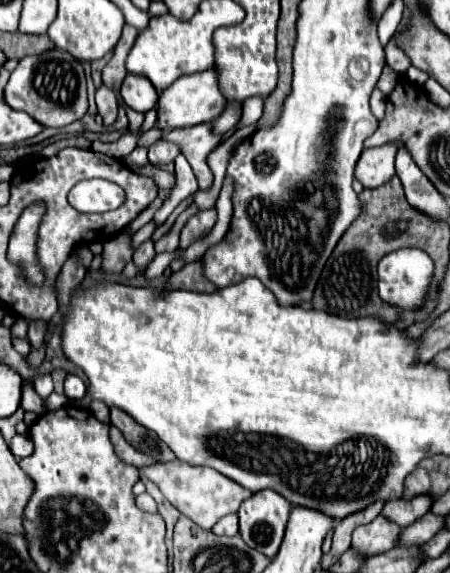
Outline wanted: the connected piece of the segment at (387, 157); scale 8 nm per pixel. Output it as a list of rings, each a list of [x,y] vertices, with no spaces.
[[[385,143],[381,147],[365,149],[361,153],[355,167],[355,177],[363,183],[363,187],[379,187],[395,175],[395,153],[395,143]]]

